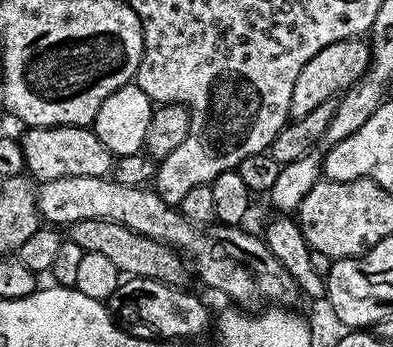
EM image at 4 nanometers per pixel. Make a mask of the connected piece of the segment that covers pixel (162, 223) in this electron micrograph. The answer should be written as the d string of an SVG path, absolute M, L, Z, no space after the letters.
M65 176L64 178L56 178L55 180L44 180L37 185L36 191L38 193L38 215L47 225L50 226L69 226L76 222L84 222L88 218L100 218L101 220L111 220L112 222L120 222L120 226L128 226L128 230L136 230L136 234L144 234L148 238L153 240L159 240L165 244L169 244L171 248L178 249L179 253L192 265L193 275L199 276L204 283L210 288L215 288L218 292L223 292L226 296L231 296L233 303L238 306L250 306L246 304L262 304L258 306L266 306L271 302L290 302L286 300L299 299L300 293L296 282L292 278L292 274L288 274L288 270L284 270L284 266L280 266L280 262L276 262L276 258L268 250L265 239L261 235L253 236L250 232L245 232L245 227L242 226L206 226L202 227L196 224L190 224L182 216L182 213L178 211L177 207L168 202L164 202L157 194L157 191L153 187L143 186L137 188L136 186L124 186L123 184L116 183L113 178L107 178L104 176L97 176L96 178L72 178L71 176Z

